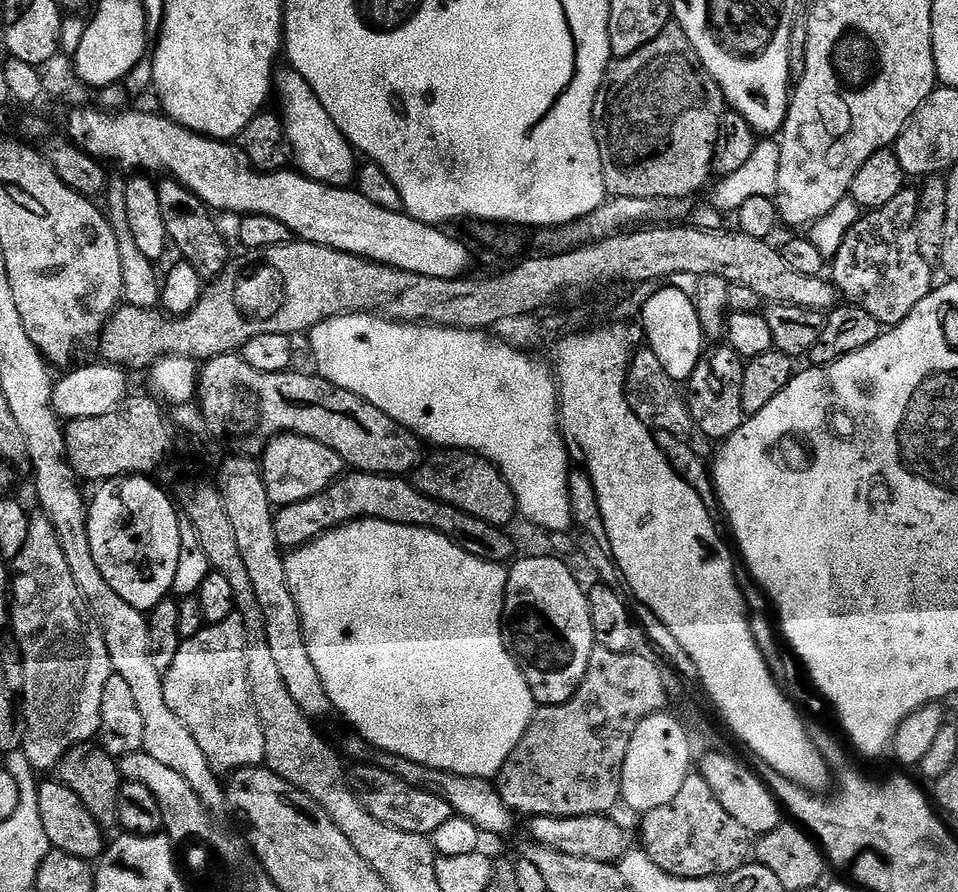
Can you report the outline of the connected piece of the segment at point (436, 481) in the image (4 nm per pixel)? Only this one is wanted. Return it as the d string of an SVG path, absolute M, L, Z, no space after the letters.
M440 448L427 457L414 473L416 489L435 500L446 502L466 514L474 514L474 518L482 518L482 522L497 526L508 526L512 519L517 519L516 495L512 493L512 484L509 477L501 472L484 456L477 452L470 452L466 448Z

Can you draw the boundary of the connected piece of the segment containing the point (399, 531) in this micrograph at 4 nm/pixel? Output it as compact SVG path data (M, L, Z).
M355 520L343 524L341 528L331 528L317 540L303 544L301 548L291 549L284 565L288 585L300 611L306 646L310 650L315 668L318 669L318 678L322 678L322 686L326 686L326 694L330 694L333 709L337 713L341 712L356 727L353 728L355 735L367 740L373 749L389 752L392 756L410 758L410 762L429 765L434 770L446 770L450 774L483 780L500 773L506 758L514 754L514 746L522 742L522 734L526 734L532 715L538 707L522 670L508 650L502 627L504 588L508 585L507 567L488 564L485 560L466 554L466 550L450 544L446 537L434 530L402 526L385 520Z

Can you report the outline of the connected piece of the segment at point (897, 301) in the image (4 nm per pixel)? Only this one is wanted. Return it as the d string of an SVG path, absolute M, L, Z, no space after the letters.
M905 186L891 202L886 202L886 206L865 211L846 234L838 254L830 260L830 279L837 293L843 299L845 296L851 307L866 310L866 314L878 318L881 326L901 324L914 306L934 290L933 265L918 254L916 215L919 201L919 191Z

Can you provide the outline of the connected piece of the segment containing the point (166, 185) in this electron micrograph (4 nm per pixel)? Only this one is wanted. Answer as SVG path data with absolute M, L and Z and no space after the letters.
M171 178L157 183L158 206L162 206L162 222L166 222L166 234L171 247L181 252L183 259L194 266L201 278L215 278L228 267L228 244L212 221L213 213L186 186Z

